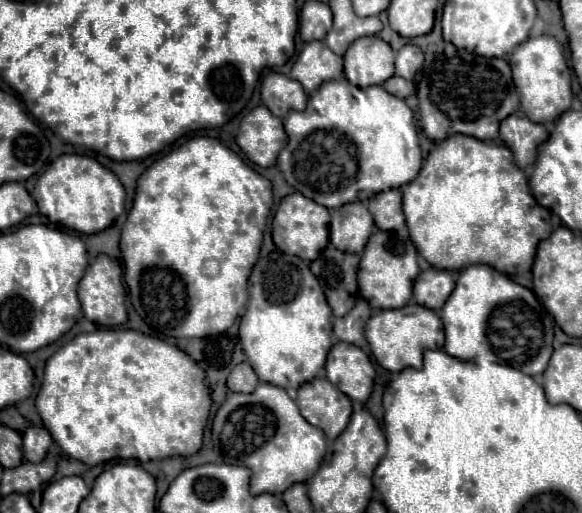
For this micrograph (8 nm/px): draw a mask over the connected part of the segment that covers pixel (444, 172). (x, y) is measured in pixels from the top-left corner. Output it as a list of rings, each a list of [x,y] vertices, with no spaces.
[[[450,136],[430,150],[416,180],[402,186],[402,210],[418,254],[438,270],[488,264],[502,274],[514,276],[520,264],[534,262],[538,244],[552,232],[550,212],[538,206],[530,194],[528,180],[514,164],[512,152],[498,141],[486,142],[472,136]]]

